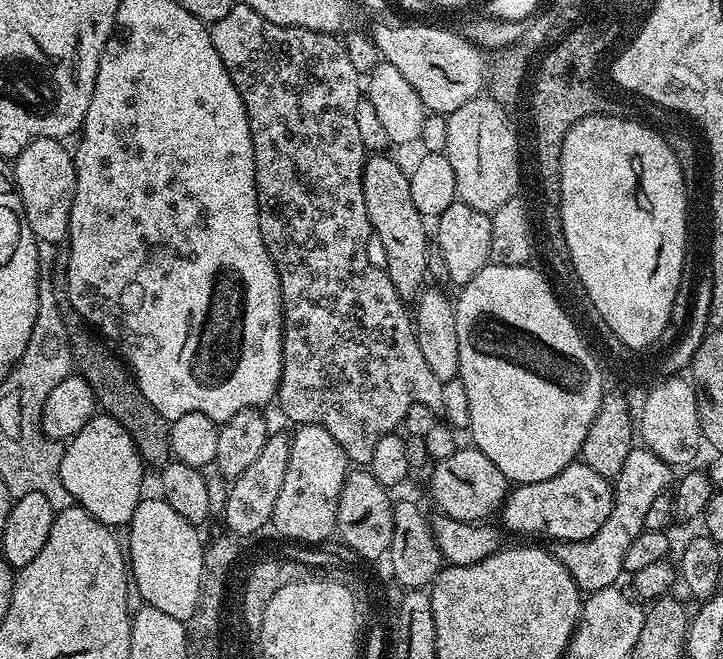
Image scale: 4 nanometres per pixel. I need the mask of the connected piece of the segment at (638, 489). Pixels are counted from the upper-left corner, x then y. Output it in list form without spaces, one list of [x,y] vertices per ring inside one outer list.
[[[643,446],[633,447],[626,458],[626,466],[614,478],[612,509],[602,522],[598,534],[585,540],[562,540],[551,545],[553,558],[564,566],[581,593],[591,594],[603,588],[613,587],[619,576],[625,575],[626,549],[640,532],[645,531],[644,519],[650,510],[650,502],[658,498],[673,483],[673,469]]]

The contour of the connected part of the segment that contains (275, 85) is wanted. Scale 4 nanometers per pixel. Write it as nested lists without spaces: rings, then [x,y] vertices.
[[[242,2],[233,3],[230,14],[226,14],[226,18],[218,18],[218,22],[210,25],[212,33],[212,41],[214,42],[214,50],[218,50],[218,58],[222,58],[222,62],[226,66],[226,70],[230,74],[230,78],[234,82],[234,86],[238,90],[238,94],[242,98],[242,102],[246,106],[246,114],[250,122],[250,134],[252,135],[252,145],[254,146],[254,162],[256,163],[256,201],[258,202],[258,210],[260,211],[260,229],[262,230],[262,238],[266,250],[270,254],[270,258],[276,264],[276,273],[280,279],[280,308],[284,312],[284,341],[282,342],[282,374],[280,375],[280,386],[278,389],[278,401],[280,400],[280,408],[293,420],[293,425],[313,424],[314,426],[322,426],[322,430],[326,430],[326,434],[330,434],[330,438],[334,438],[334,442],[338,442],[338,446],[342,446],[344,453],[348,455],[349,461],[356,466],[368,466],[374,453],[373,448],[378,444],[378,440],[383,435],[395,433],[397,429],[404,423],[404,415],[406,410],[410,410],[410,406],[417,404],[418,406],[430,406],[430,410],[434,413],[442,413],[442,386],[444,382],[439,381],[430,370],[429,363],[423,357],[422,351],[419,349],[419,342],[416,340],[416,329],[414,327],[413,317],[407,312],[405,301],[400,299],[398,290],[394,290],[394,282],[390,282],[387,271],[378,266],[374,266],[374,262],[370,262],[370,258],[366,258],[366,242],[373,236],[372,223],[368,217],[366,210],[366,198],[364,197],[364,162],[366,153],[362,146],[362,138],[358,135],[358,118],[348,118],[348,106],[342,106],[342,102],[336,102],[336,86],[320,86],[320,72],[304,72],[304,64],[302,64],[302,48],[294,48],[294,26],[282,26],[270,22],[266,18],[262,18],[262,14],[258,14],[250,6],[246,6]]]

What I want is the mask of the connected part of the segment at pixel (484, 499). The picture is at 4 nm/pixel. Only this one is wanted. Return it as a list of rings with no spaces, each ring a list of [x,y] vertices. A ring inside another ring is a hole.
[[[475,446],[457,447],[450,458],[435,461],[432,472],[432,496],[441,513],[455,520],[469,522],[484,522],[501,511],[502,505],[508,498],[510,481],[482,454]]]

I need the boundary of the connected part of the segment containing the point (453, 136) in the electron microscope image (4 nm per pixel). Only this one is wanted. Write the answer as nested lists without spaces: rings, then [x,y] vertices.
[[[488,94],[475,96],[466,106],[447,113],[444,155],[450,158],[458,199],[474,210],[494,213],[521,191],[522,167],[516,162],[515,144],[507,130],[504,108]]]

